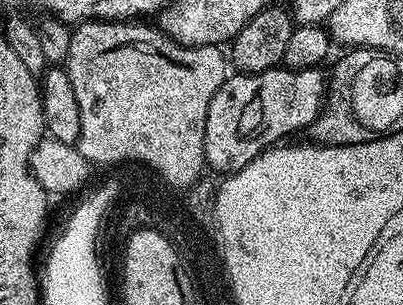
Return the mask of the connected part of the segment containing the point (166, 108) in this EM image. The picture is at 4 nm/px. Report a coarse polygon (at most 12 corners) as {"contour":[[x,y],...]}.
{"contour":[[83,21],[64,63],[76,148],[194,185],[216,45]]}

